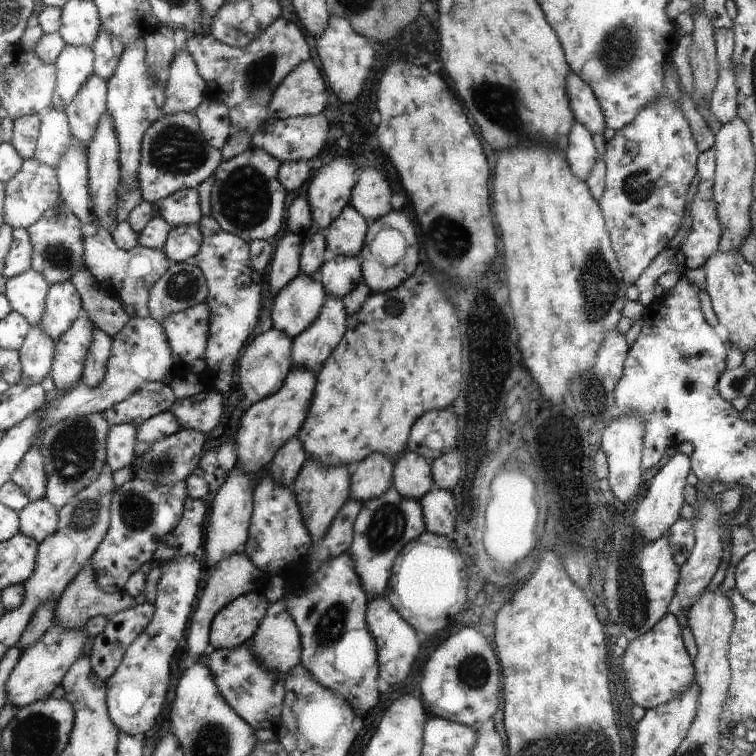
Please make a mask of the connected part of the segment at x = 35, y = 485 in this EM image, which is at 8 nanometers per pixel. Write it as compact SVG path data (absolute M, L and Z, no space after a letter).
M35 445L32 451L28 452L13 480L23 488L31 502L47 499L49 477L40 446Z

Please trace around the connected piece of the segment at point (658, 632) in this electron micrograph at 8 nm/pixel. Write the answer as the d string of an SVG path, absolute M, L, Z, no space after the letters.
M671 612L654 629L628 642L622 664L630 698L646 711L678 698L691 689L690 684L694 684L694 668L680 638L680 626Z

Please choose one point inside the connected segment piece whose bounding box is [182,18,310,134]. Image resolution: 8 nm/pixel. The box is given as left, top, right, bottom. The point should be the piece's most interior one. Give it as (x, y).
(244, 78)

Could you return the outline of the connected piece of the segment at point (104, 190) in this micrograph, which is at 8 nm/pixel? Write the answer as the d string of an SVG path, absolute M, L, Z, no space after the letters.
M108 112L104 118L100 118L100 128L96 132L95 140L90 144L89 166L90 166L90 194L92 194L92 204L94 212L98 216L98 222L104 228L111 228L118 222L118 196L120 196L120 184L122 180L122 146L116 132L116 120Z

